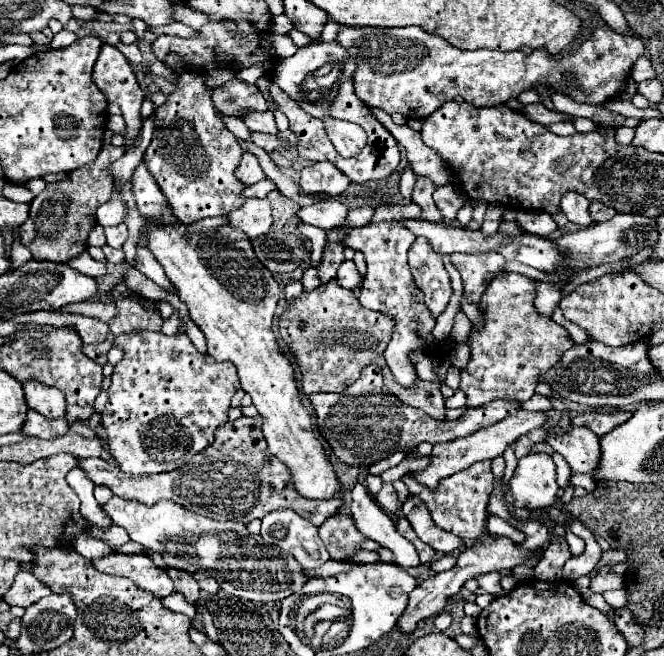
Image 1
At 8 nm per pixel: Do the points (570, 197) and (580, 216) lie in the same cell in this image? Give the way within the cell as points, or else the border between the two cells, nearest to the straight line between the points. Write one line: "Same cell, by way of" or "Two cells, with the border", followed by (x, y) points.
Same cell, by way of (575, 210)

